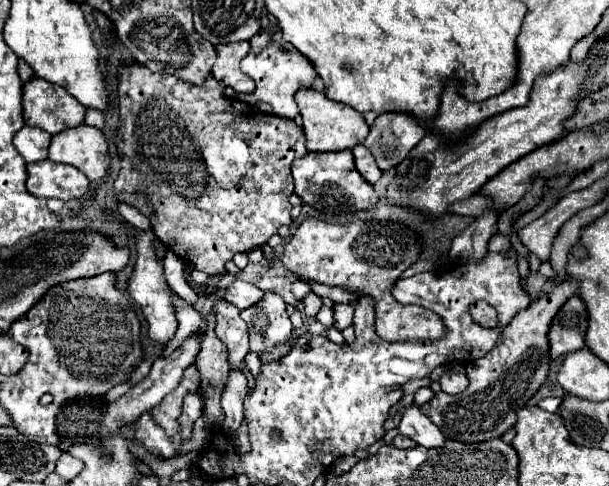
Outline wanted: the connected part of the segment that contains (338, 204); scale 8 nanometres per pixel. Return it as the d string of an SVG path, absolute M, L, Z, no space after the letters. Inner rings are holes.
M352 151L338 153L308 153L292 163L292 175L296 185L296 195L318 211L318 217L328 223L348 223L354 213L370 211L376 207L378 195L370 183L354 167Z

